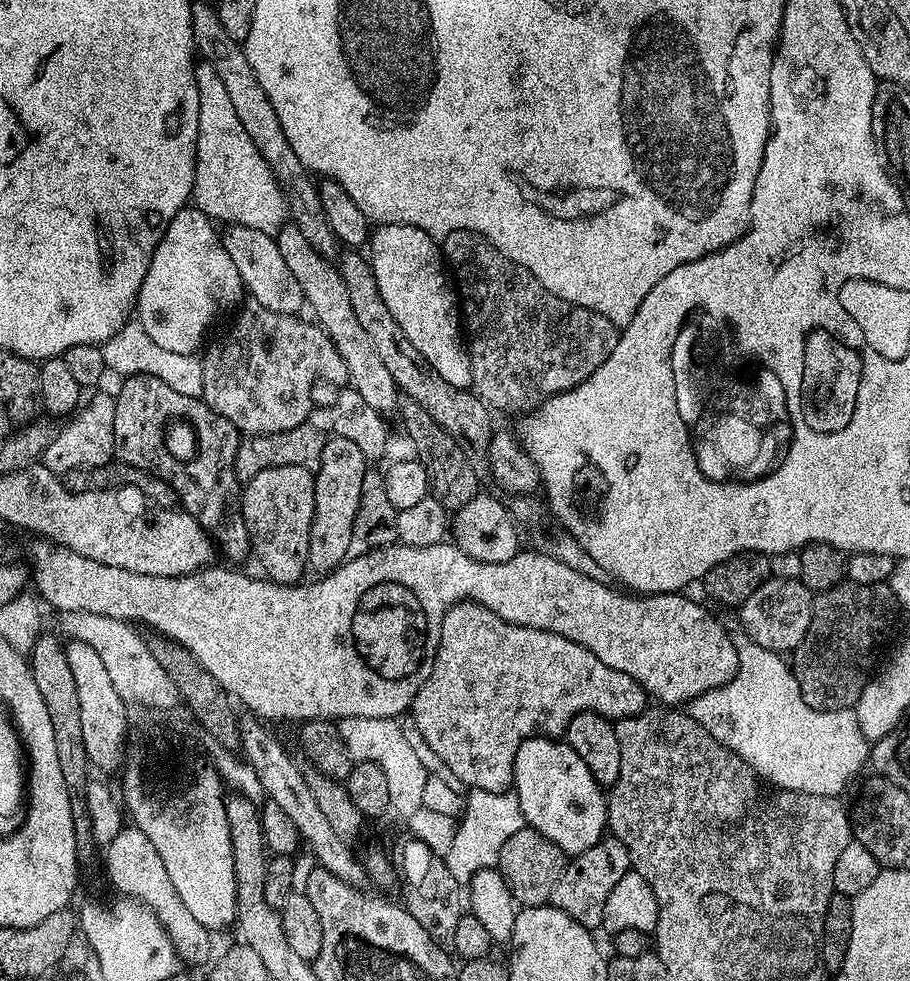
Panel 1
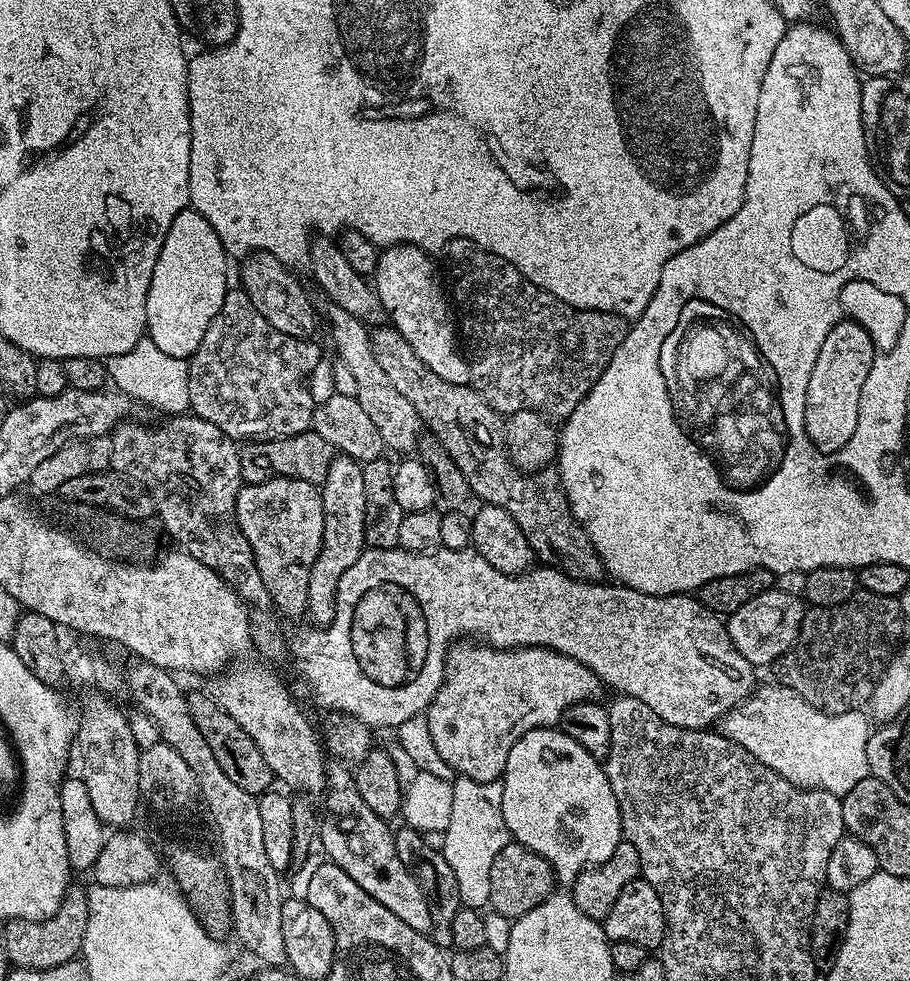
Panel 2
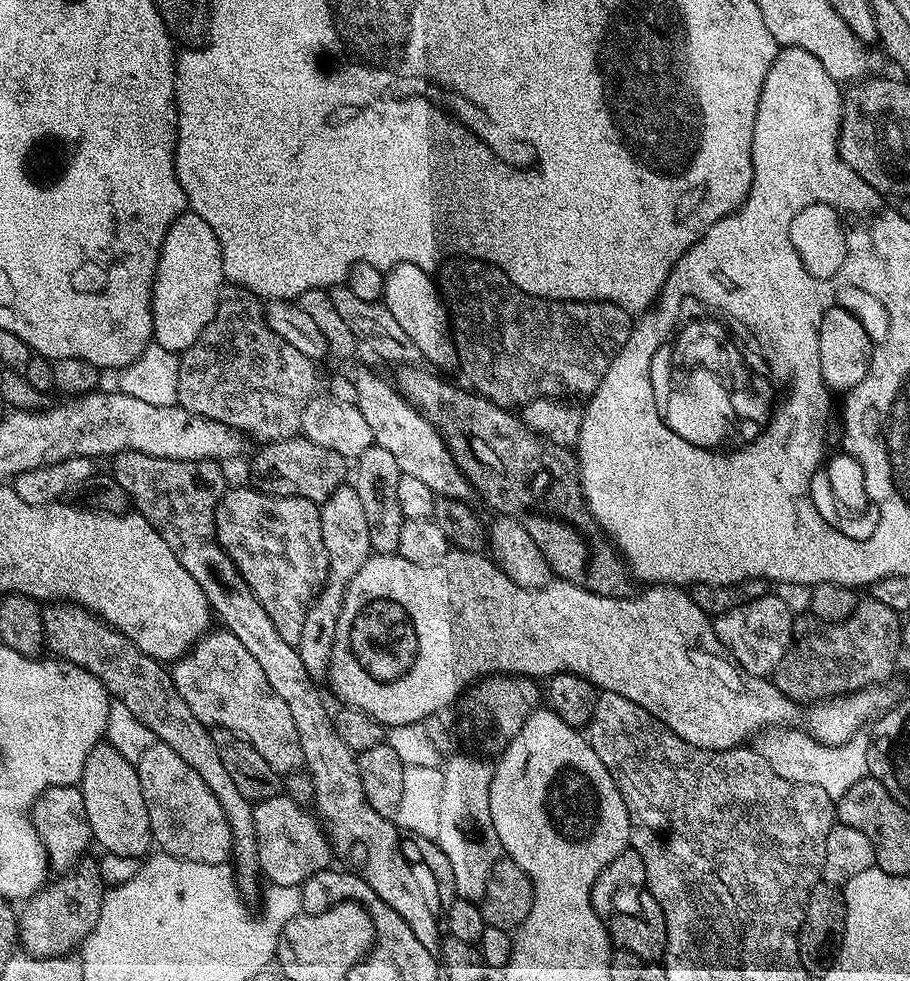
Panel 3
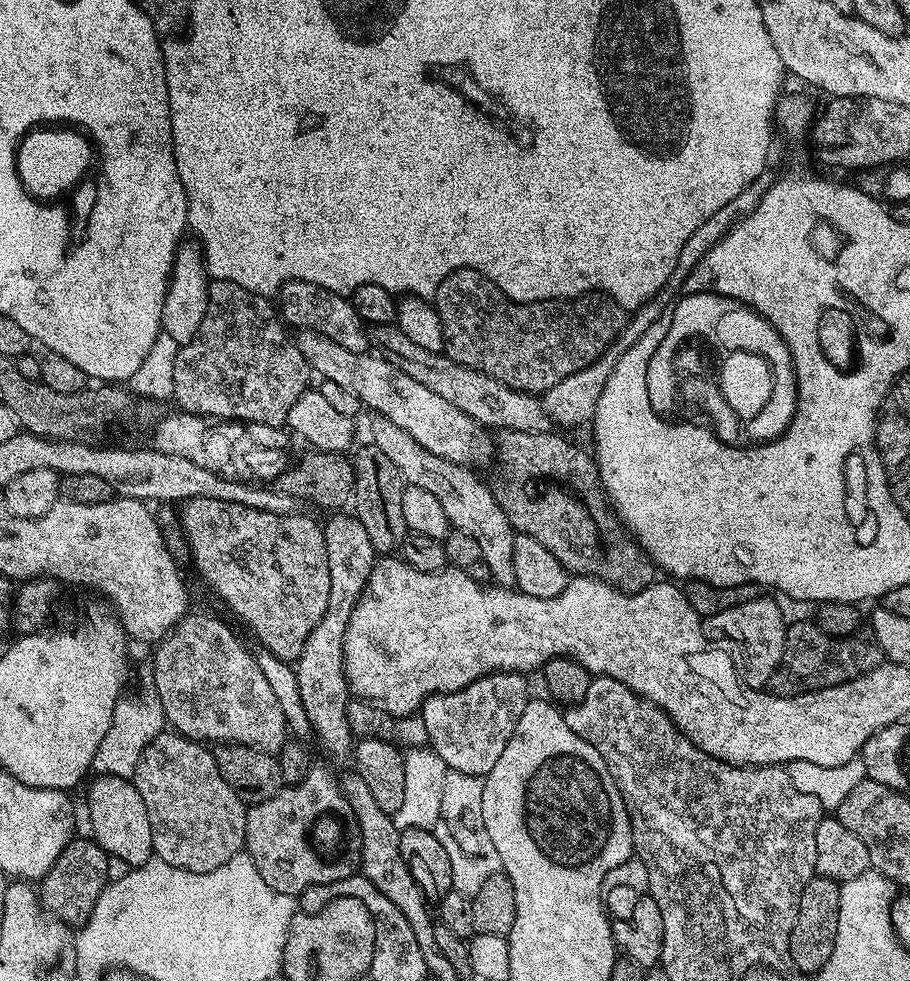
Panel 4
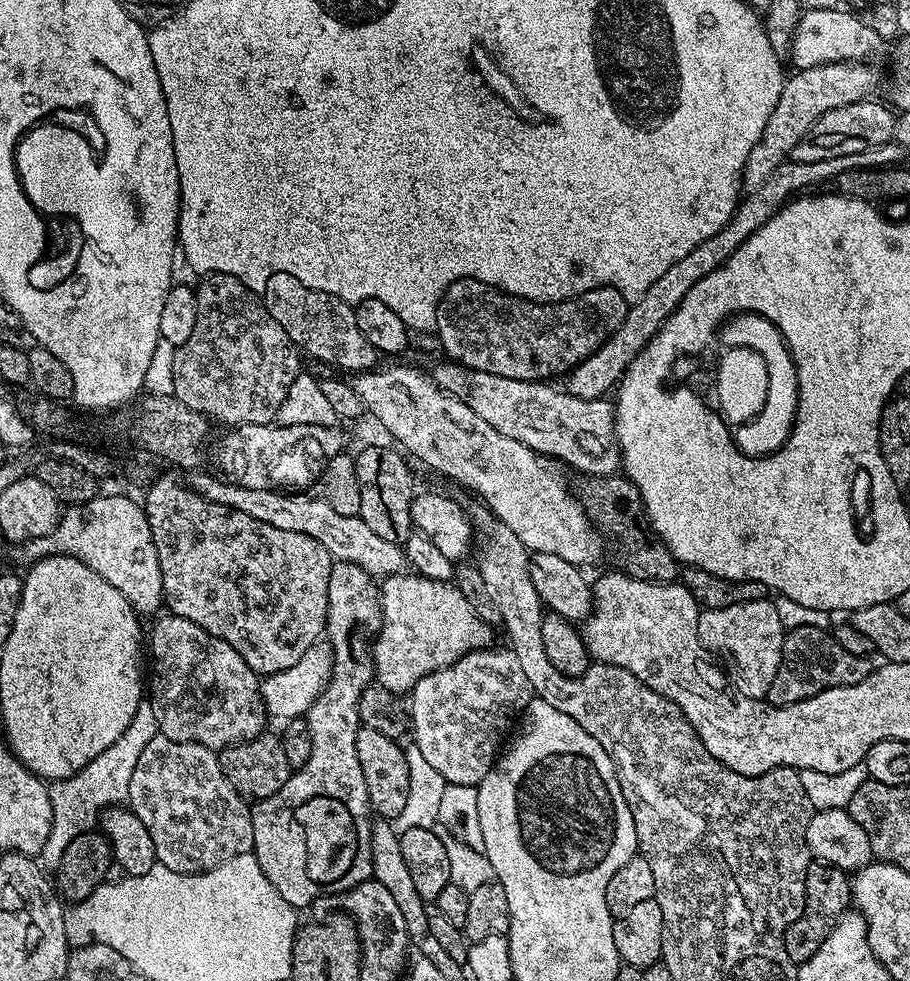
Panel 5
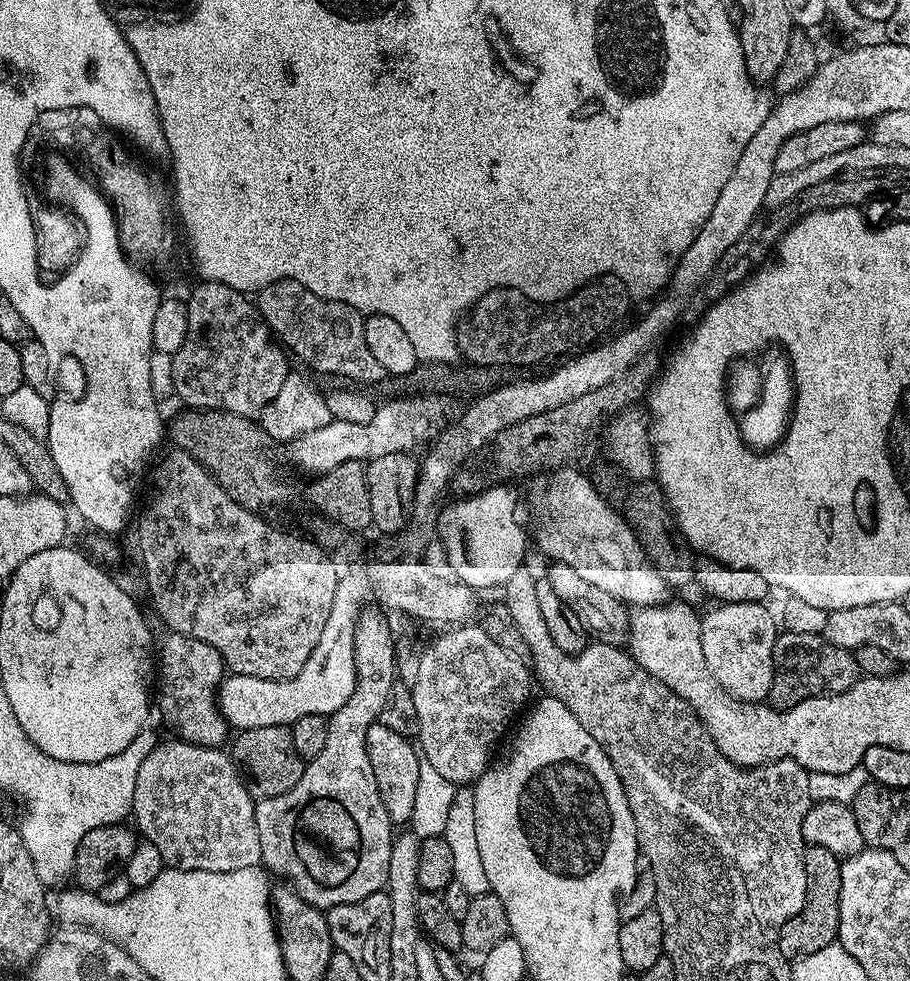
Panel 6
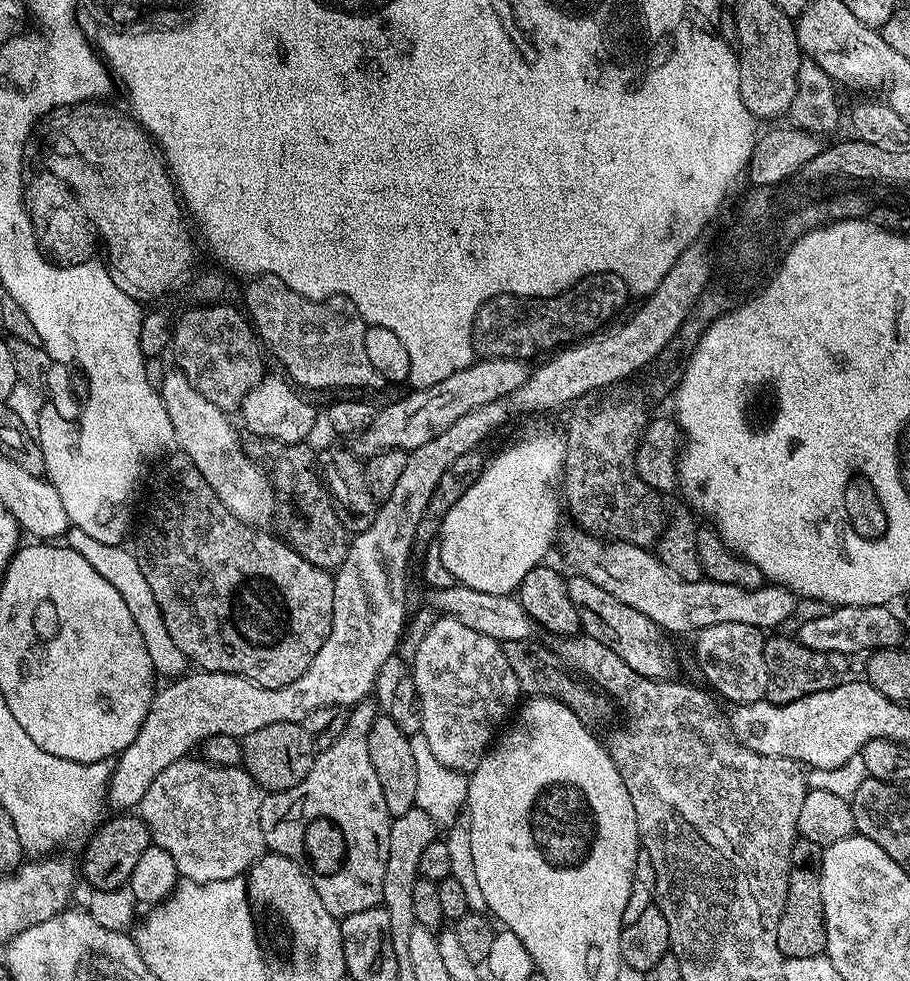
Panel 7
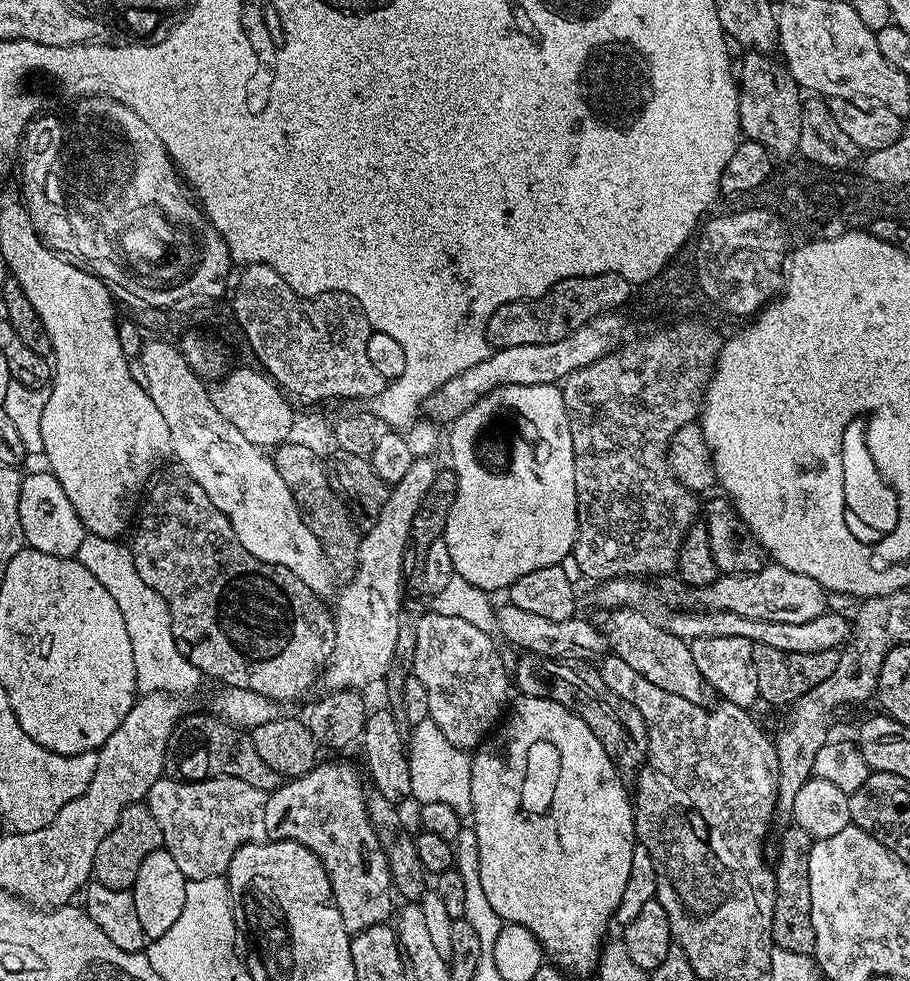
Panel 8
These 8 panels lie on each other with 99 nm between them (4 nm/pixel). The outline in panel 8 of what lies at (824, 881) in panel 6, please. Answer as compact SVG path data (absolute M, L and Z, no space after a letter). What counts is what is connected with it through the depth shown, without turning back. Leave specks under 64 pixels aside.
M794 823L787 825L788 829L780 836L780 849L774 859L774 871L776 874L776 897L774 898L774 922L772 923L773 945L782 950L790 950L790 954L802 954L812 956L815 953L814 946L814 922L810 922L810 850L813 839L802 826Z

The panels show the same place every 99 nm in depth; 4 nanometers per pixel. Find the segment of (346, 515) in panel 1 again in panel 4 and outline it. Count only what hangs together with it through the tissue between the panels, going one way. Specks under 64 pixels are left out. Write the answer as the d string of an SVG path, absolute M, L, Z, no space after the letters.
M344 514L333 515L336 517L323 525L326 558L330 562L330 602L326 602L322 622L310 630L310 638L306 638L306 646L302 646L302 654L294 661L306 716L310 718L313 733L317 737L320 735L321 742L328 747L332 756L344 756L347 752L349 755L354 748L354 737L348 721L350 693L344 673L344 639L346 626L350 626L350 614L354 614L354 606L364 592L372 567L378 559L376 547L370 542L370 534L366 534L366 526L362 526L355 515L340 515Z

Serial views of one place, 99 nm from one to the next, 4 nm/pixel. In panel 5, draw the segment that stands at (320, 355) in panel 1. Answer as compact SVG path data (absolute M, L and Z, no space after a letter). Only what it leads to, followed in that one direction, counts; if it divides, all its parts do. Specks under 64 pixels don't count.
M209 272L201 275L199 280L200 285L195 285L194 288L196 305L198 306L198 318L194 322L194 331L191 332L190 338L186 338L186 342L175 345L176 353L174 354L173 366L174 388L172 395L177 396L186 406L190 406L190 410L200 412L212 422L221 420L224 426L247 424L250 420L265 420L267 424L273 423L278 414L278 406L282 406L282 398L286 398L286 390L290 390L290 386L294 383L294 378L302 375L302 368L300 368L302 353L300 349L296 347L296 343L292 341L290 334L286 334L286 330L282 330L282 326L278 326L278 322L274 322L274 318L270 318L270 310L266 310L263 299L257 293L249 290L245 284L238 282L238 278L234 278L230 274Z

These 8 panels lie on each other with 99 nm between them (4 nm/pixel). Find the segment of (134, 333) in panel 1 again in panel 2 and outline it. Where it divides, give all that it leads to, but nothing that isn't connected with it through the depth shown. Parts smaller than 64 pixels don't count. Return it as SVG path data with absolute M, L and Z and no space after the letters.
M142 342L134 352L109 357L106 366L111 385L129 399L152 404L171 415L181 415L189 409L188 361L163 353L159 344Z

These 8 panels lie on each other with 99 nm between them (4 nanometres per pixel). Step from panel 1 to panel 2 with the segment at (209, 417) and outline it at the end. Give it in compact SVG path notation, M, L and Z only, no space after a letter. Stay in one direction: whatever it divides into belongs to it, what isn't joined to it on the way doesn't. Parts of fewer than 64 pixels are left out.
M191 414L169 415L166 420L168 421L165 424L160 424L157 428L147 428L144 424L121 423L111 433L111 471L145 489L152 498L158 520L164 523L169 538L176 543L173 545L179 551L198 558L202 566L210 566L210 570L221 576L238 593L241 600L250 606L250 619L254 625L254 648L270 660L280 660L284 656L284 634L275 620L277 617L273 612L274 605L266 590L266 582L262 582L262 574L258 574L250 544L246 542L246 536L242 534L236 521L236 499L242 487L240 448L237 441L232 440L213 423Z

